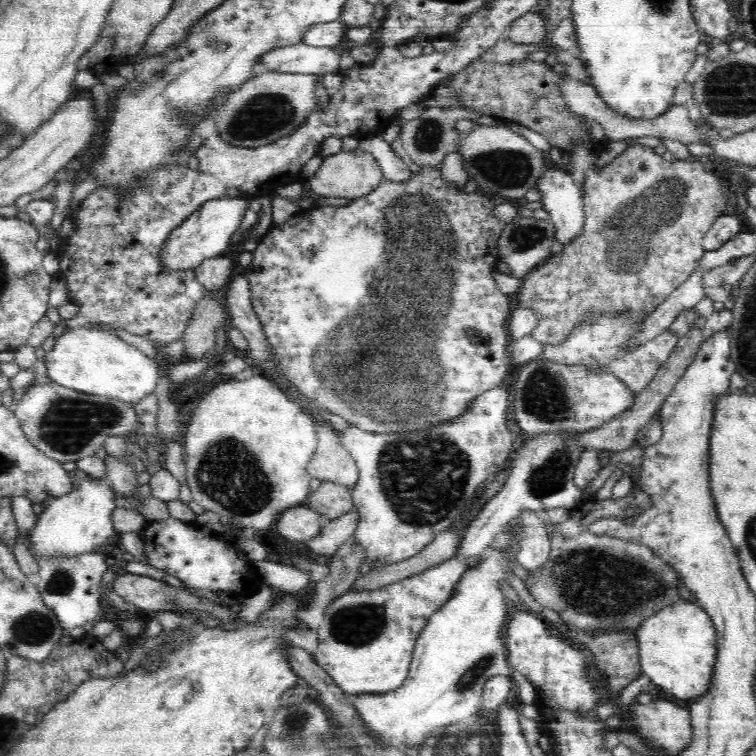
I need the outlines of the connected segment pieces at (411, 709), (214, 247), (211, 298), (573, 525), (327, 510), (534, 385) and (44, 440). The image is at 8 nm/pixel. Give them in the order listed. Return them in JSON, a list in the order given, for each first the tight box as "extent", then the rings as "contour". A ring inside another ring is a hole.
[{"extent":[354,520,521,755],"contour":[[[516,520],[508,525],[505,531],[513,537],[510,549],[499,551],[490,547],[486,550],[480,564],[474,568],[469,567],[464,572],[455,585],[454,595],[448,599],[443,608],[431,616],[430,622],[419,634],[414,647],[411,668],[404,684],[400,688],[396,688],[396,691],[384,695],[358,695],[354,705],[359,711],[359,716],[372,730],[375,730],[378,736],[382,737],[382,740],[400,748],[409,745],[412,754],[415,755],[423,747],[424,741],[428,740],[436,729],[443,729],[445,726],[462,722],[465,727],[469,727],[471,723],[476,722],[476,715],[484,705],[482,692],[484,692],[488,679],[494,678],[494,676],[508,676],[510,667],[507,648],[501,635],[505,634],[508,605],[500,591],[499,583],[502,580],[508,582],[506,572],[513,572],[510,562],[516,559],[519,551],[521,524]]]},{"extent":[158,195,255,271],"contour":[[[246,195],[236,198],[219,197],[202,204],[201,208],[192,212],[187,220],[173,228],[165,238],[165,245],[158,253],[161,266],[170,271],[190,271],[208,258],[221,257],[232,242],[234,234],[242,231],[240,223],[243,215],[249,210],[249,203],[255,198]]]},{"extent":[181,292,229,360],"contour":[[[208,292],[206,293],[196,305],[192,318],[188,322],[188,328],[183,332],[181,341],[186,347],[187,360],[200,360],[204,358],[204,354],[213,348],[216,344],[216,330],[217,327],[224,326],[229,328],[229,315],[226,313],[224,305],[224,292]]]},{"extent":[526,488,681,635],"contour":[[[640,488],[639,490],[632,489],[631,493],[618,499],[588,498],[586,501],[578,500],[570,508],[570,518],[554,525],[551,551],[547,561],[541,569],[533,573],[532,571],[528,572],[526,588],[532,598],[542,606],[552,608],[562,620],[576,625],[576,628],[592,629],[592,631],[631,629],[635,635],[635,630],[645,618],[656,614],[680,598],[678,587],[681,584],[681,579],[668,563],[654,555],[646,545],[638,541],[625,541],[623,538],[612,537],[610,534],[593,533],[590,526],[592,522],[602,519],[624,520],[624,523],[628,523],[630,526],[632,520],[649,506],[650,502],[646,494]],[[630,506],[635,506],[637,509],[629,518],[625,512]]]},{"extent":[306,481,355,521],"contour":[[[321,481],[317,490],[308,495],[306,505],[323,515],[326,521],[355,508],[350,488],[332,481]]]},{"extent":[514,357,637,435],"contour":[[[539,357],[528,364],[522,364],[514,384],[514,418],[521,432],[529,435],[540,433],[582,433],[594,431],[609,420],[626,412],[637,397],[615,373],[588,366],[568,366],[560,362],[550,362]]]},{"extent":[13,379,142,463],"contour":[[[52,379],[45,385],[29,386],[13,409],[28,440],[58,463],[93,456],[111,436],[123,436],[142,426],[130,403],[66,388]]]}]

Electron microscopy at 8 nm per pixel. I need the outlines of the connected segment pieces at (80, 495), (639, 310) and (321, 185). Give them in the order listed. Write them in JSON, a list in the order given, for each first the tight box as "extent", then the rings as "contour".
[{"extent":[32,476,116,557],"contour":[[[90,476],[86,480],[74,483],[72,489],[62,496],[52,498],[50,506],[42,516],[37,517],[37,523],[32,529],[32,540],[41,554],[66,554],[68,557],[77,557],[89,553],[97,546],[106,546],[108,549],[114,544],[116,530],[111,519],[114,503],[114,492],[107,478]]]},{"extent":[516,144,727,346],"contour":[[[628,144],[628,147],[619,154],[609,164],[602,168],[596,165],[590,165],[582,178],[581,196],[584,202],[585,220],[581,233],[574,237],[572,242],[566,242],[562,254],[554,254],[552,258],[547,258],[542,266],[536,270],[531,270],[526,274],[524,284],[520,292],[516,294],[516,306],[529,308],[537,317],[537,326],[532,329],[532,336],[545,346],[559,346],[566,342],[571,331],[578,326],[591,326],[596,319],[600,318],[624,318],[630,320],[630,323],[638,323],[644,316],[650,315],[656,307],[668,298],[694,271],[700,266],[700,260],[707,252],[703,248],[703,240],[708,229],[716,222],[716,219],[723,216],[726,212],[727,197],[725,190],[722,190],[722,184],[716,172],[711,172],[706,165],[700,161],[686,159],[676,159],[671,163],[662,159],[662,155],[655,153],[653,148],[641,144]]]},{"extent":[309,148,384,199],"contour":[[[358,148],[354,151],[340,151],[337,154],[323,157],[323,161],[313,176],[309,178],[313,191],[318,195],[330,198],[358,199],[378,188],[384,180],[379,161],[370,152]]]}]

